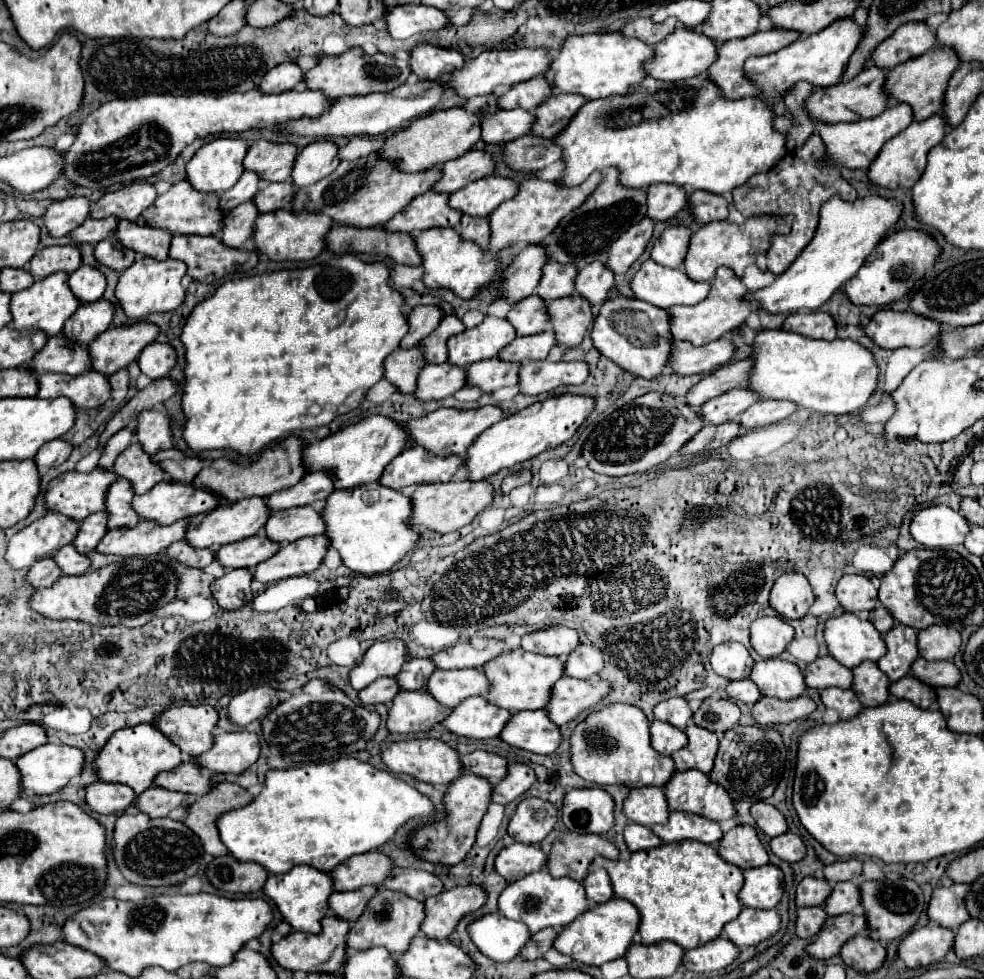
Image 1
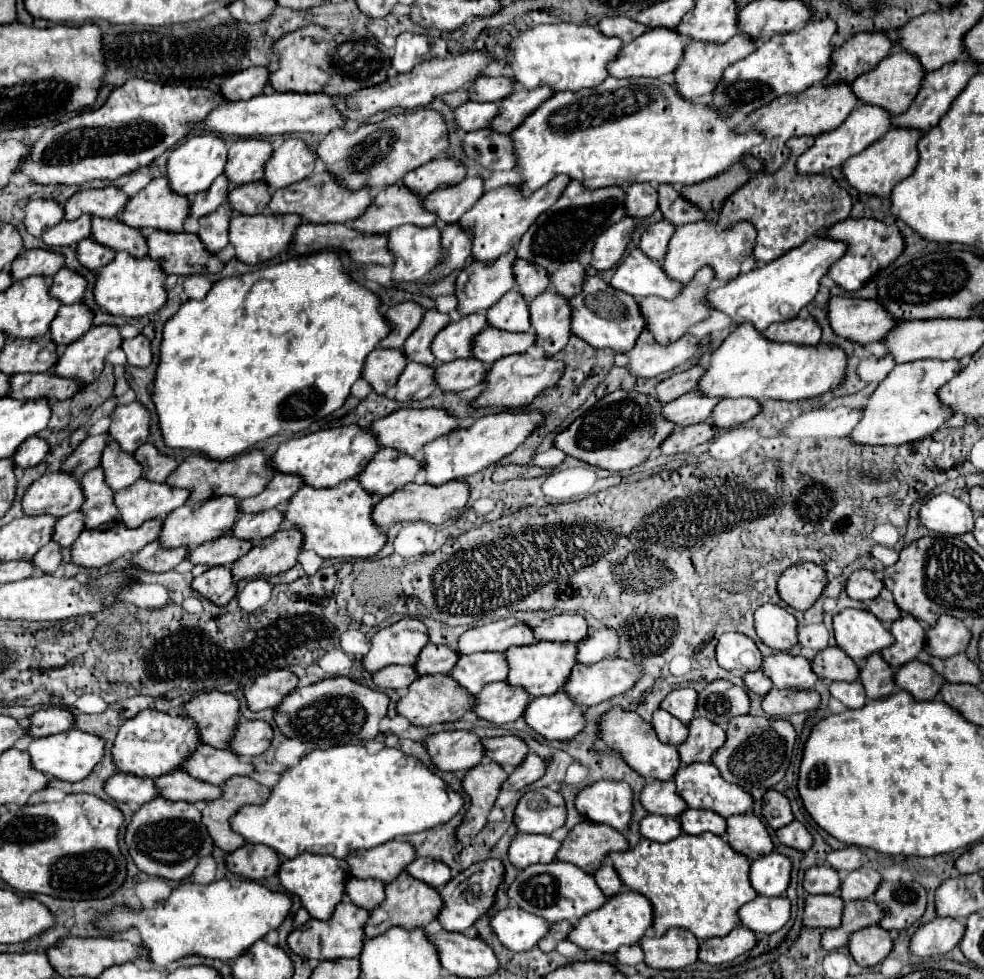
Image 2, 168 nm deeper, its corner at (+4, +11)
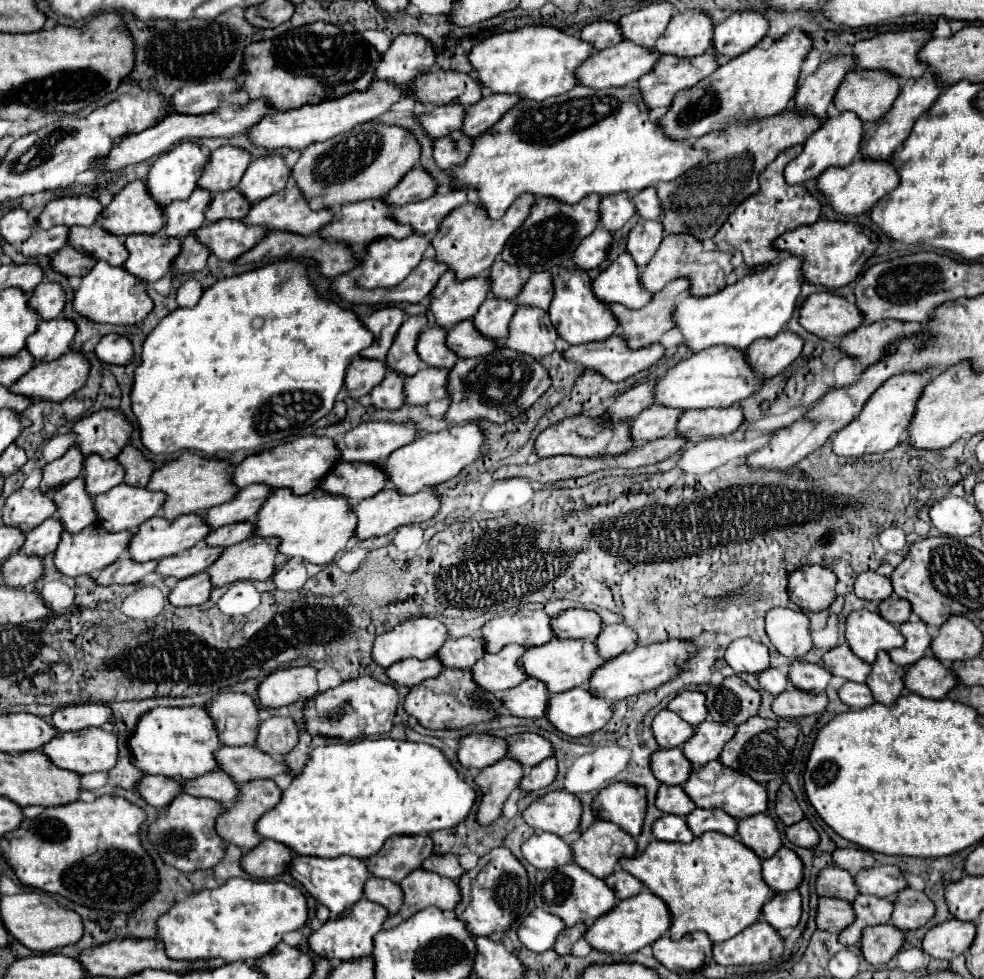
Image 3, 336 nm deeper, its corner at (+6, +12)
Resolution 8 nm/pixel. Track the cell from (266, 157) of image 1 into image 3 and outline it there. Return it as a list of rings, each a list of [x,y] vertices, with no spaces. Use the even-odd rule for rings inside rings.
[[[220,146],[210,154],[210,160],[204,168],[202,178],[198,180],[198,186],[210,190],[212,194],[238,188],[250,162],[252,154],[248,150],[238,146]]]

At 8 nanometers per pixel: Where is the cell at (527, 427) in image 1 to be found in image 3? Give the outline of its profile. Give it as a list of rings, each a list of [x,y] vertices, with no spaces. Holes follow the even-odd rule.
[[[474,422],[454,424],[442,432],[424,434],[424,436],[416,438],[412,444],[398,448],[386,460],[384,470],[388,472],[394,488],[398,488],[402,494],[416,494],[420,490],[434,488],[436,484],[442,484],[446,480],[458,476],[458,472],[462,472],[466,466],[474,464],[476,460],[480,460],[486,454],[486,444],[488,444],[488,438],[478,424],[474,424]]]

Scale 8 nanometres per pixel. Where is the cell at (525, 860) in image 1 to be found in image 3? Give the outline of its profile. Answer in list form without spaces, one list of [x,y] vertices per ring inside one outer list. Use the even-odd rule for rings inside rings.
[[[534,834],[522,844],[522,856],[538,870],[558,868],[572,862],[570,846],[554,834]]]

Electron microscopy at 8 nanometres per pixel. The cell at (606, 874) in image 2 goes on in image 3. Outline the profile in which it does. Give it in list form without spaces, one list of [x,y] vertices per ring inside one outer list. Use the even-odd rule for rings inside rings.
[[[618,868],[616,872],[612,872],[604,882],[606,882],[608,888],[614,888],[618,900],[624,900],[624,898],[636,896],[636,894],[642,892],[642,888],[644,888],[634,876],[630,876],[628,872],[624,872],[622,868]]]

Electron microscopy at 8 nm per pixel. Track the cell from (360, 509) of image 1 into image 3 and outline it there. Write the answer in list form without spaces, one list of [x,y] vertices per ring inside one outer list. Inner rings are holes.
[[[280,488],[274,490],[264,502],[258,514],[256,532],[260,536],[278,536],[282,540],[282,544],[278,546],[282,554],[302,558],[312,564],[330,564],[336,552],[344,550],[348,540],[354,536],[356,520],[358,518],[344,496],[334,496],[322,490],[294,496],[294,492],[290,492],[288,488]]]

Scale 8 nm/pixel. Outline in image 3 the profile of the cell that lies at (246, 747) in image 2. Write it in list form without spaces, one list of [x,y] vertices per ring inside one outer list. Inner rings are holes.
[[[266,718],[256,736],[258,750],[282,758],[286,756],[298,742],[298,726],[290,718]]]

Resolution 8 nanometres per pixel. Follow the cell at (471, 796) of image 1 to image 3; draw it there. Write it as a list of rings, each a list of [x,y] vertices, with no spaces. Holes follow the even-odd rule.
[[[502,758],[492,766],[480,770],[480,774],[474,778],[476,786],[482,792],[482,800],[476,812],[478,824],[484,826],[492,824],[500,816],[502,804],[506,802],[510,792],[518,786],[522,776],[524,776],[522,766],[512,758]]]

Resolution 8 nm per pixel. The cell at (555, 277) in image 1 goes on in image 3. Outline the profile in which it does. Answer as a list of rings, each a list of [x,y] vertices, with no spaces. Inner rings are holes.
[[[496,260],[492,264],[490,280],[492,280],[492,294],[512,302],[516,302],[518,292],[522,292],[524,284],[524,280],[520,278],[520,270],[514,268],[512,264],[506,264],[504,260]]]

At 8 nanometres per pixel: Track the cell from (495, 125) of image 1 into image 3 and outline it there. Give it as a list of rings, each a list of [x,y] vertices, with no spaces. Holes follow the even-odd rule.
[[[446,104],[446,106],[430,106],[426,114],[418,116],[422,128],[432,138],[446,136],[454,130],[462,128],[462,116],[466,112],[466,106],[462,104]]]

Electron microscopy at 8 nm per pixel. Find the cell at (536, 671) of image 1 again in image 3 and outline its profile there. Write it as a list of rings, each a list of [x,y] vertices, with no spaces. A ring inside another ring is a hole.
[[[560,638],[550,640],[550,644],[528,648],[524,652],[522,660],[520,660],[522,670],[526,672],[526,676],[542,680],[550,694],[566,692],[566,690],[576,688],[576,686],[586,686],[588,680],[590,680],[590,672],[594,668],[602,666],[604,662],[606,660],[600,658],[600,654],[596,652],[594,642],[586,642],[586,640],[560,640]]]

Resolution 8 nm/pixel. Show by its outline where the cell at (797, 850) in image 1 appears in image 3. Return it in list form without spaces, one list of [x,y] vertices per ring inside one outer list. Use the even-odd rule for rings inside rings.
[[[804,818],[804,820],[800,820],[798,824],[792,824],[792,826],[788,826],[786,830],[786,838],[792,842],[792,844],[796,844],[796,846],[802,846],[802,848],[814,848],[816,844],[818,844],[818,832],[812,828],[812,824]]]

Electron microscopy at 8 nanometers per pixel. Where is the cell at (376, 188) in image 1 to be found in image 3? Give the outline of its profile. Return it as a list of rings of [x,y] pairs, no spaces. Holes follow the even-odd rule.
[[[290,184],[254,204],[246,216],[246,222],[266,226],[268,230],[286,230],[308,236],[320,232],[332,218],[334,212],[330,208],[312,210],[302,190],[296,184]]]

